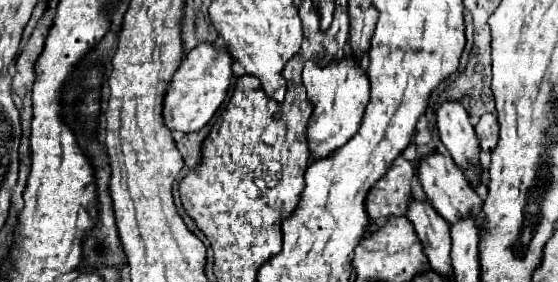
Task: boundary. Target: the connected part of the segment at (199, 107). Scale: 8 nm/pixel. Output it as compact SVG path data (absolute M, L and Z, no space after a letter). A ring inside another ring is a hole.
M208 43L198 45L196 49L192 49L190 53L184 55L184 59L182 59L176 75L170 79L166 95L164 95L162 117L164 117L164 125L170 131L194 133L212 119L216 109L226 99L226 93L228 93L228 87L232 81L232 61L234 59L226 49L222 49L222 53L218 53Z

